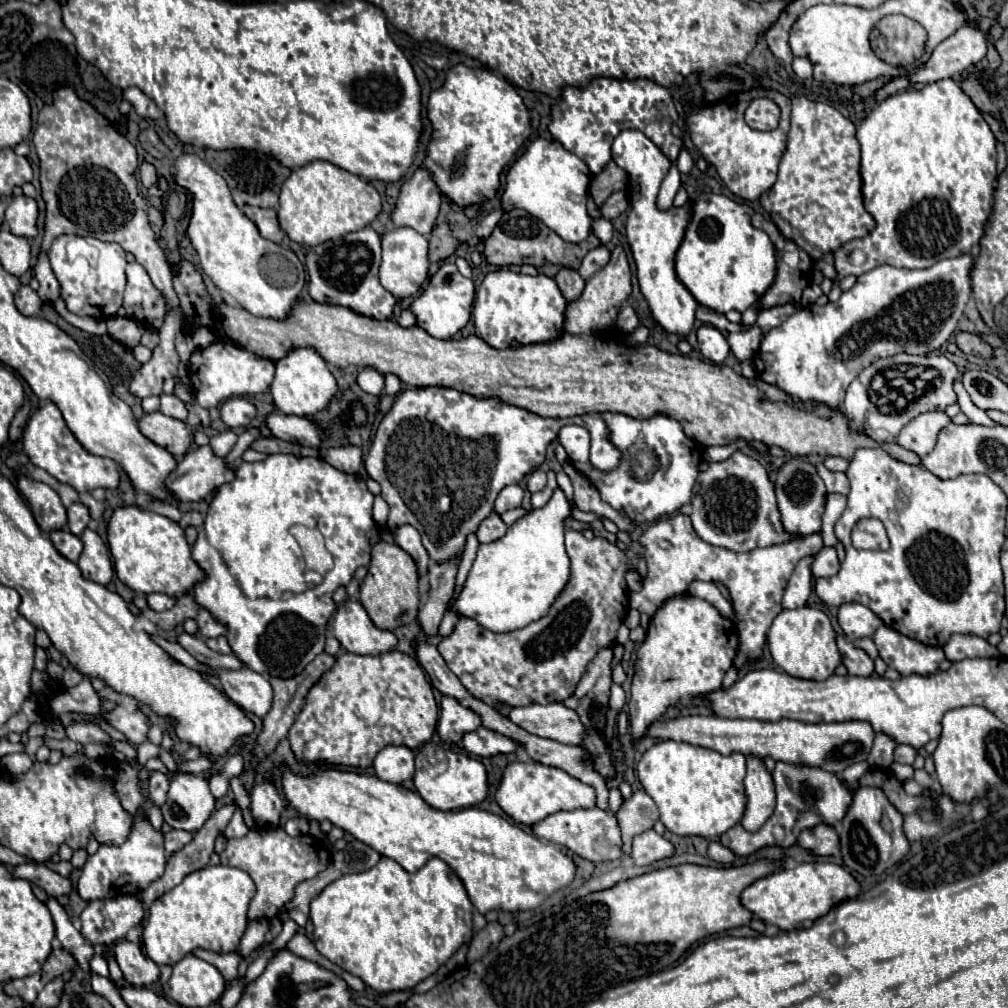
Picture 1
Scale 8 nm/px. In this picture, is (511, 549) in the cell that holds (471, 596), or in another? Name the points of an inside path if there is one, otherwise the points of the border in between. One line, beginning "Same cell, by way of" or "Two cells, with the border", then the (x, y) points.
Same cell, by way of (492, 575)

